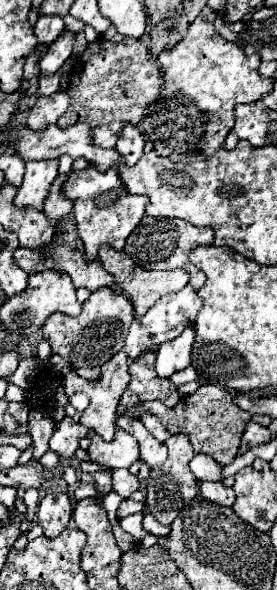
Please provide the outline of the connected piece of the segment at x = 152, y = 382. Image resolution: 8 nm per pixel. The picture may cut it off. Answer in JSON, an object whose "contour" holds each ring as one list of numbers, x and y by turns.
{"contour":[[144,353,130,363,130,385,120,403,124,407,142,405,146,401,162,401,166,407,176,407,180,401,178,389,170,379,160,379,154,371,156,355]]}

